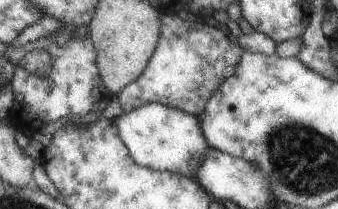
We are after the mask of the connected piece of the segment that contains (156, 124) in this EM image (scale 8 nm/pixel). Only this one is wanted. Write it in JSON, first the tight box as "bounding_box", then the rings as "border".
{"bounding_box":[115,102,210,178],"border":[[[150,102],[133,109],[115,120],[120,139],[132,159],[139,165],[153,170],[172,172],[193,178],[196,168],[210,149],[199,116],[167,105]]]}

